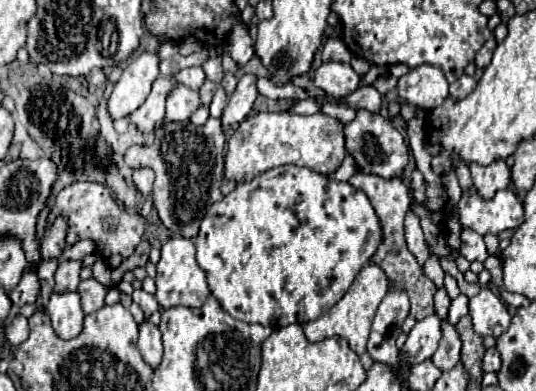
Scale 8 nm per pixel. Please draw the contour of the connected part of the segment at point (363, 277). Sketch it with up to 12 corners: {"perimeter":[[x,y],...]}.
{"perimeter":[[368,263],[346,295],[304,323],[310,343],[344,337],[362,355],[388,277]]}

